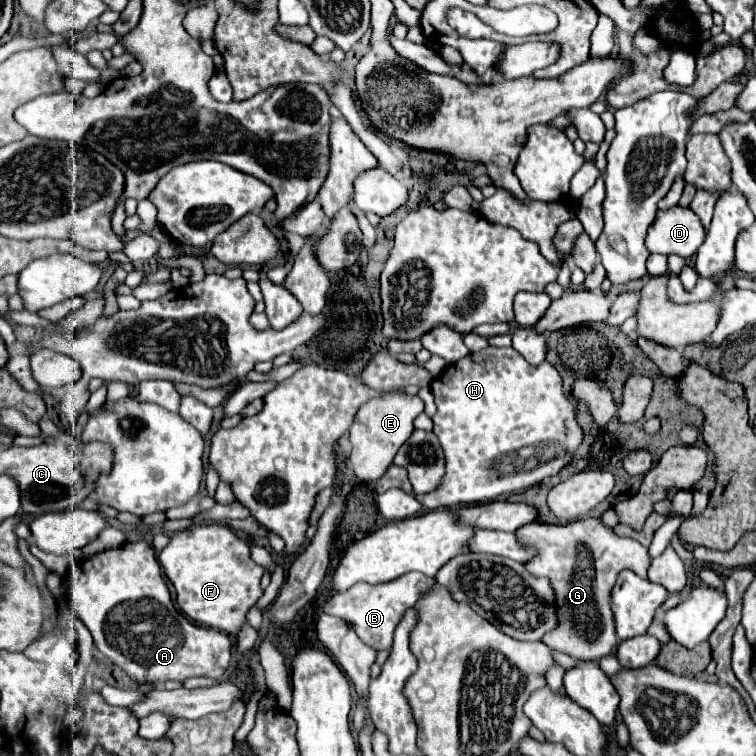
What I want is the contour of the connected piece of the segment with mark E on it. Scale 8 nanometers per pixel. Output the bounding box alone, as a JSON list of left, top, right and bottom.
[349,391,423,483]

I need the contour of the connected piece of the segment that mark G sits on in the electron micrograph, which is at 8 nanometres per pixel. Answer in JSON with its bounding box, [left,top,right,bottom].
[515,519,651,661]

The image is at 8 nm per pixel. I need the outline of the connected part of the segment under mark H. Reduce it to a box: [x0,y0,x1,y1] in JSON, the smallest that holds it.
[415,347,583,511]

